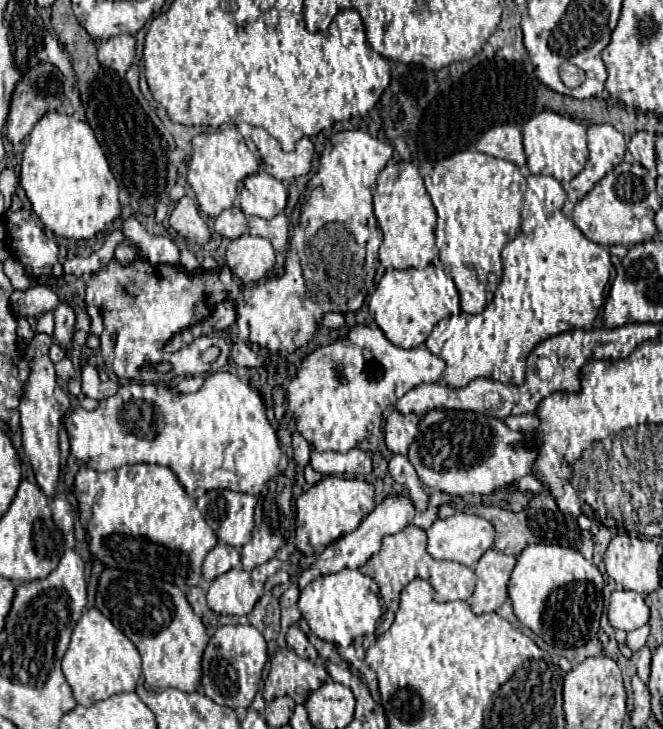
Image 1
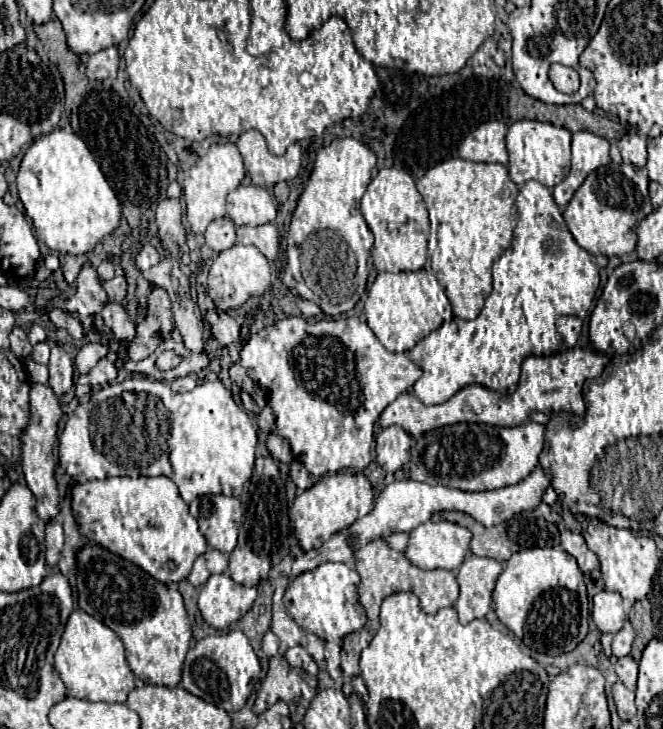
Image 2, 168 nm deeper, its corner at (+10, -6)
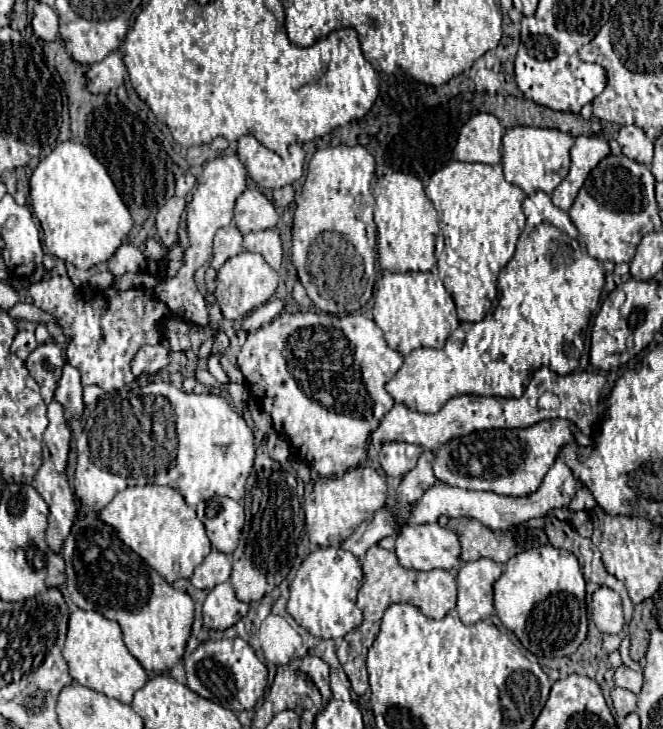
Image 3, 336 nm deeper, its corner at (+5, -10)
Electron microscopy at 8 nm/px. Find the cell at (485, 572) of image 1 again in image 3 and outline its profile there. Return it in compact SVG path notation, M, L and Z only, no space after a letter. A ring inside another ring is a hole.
M491 559L469 561L457 575L457 613L465 625L473 625L495 613L493 585L501 577L501 565Z

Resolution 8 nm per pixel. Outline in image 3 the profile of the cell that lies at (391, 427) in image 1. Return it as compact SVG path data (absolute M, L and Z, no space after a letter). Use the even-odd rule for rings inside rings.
M403 441L383 443L381 453L379 453L381 467L391 477L403 477L405 473L409 473L415 467L421 451L423 449L419 445L411 445Z

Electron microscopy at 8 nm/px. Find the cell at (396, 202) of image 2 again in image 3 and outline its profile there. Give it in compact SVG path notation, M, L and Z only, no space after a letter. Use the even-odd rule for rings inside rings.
M392 171L381 177L373 189L375 223L379 231L377 257L381 269L391 273L429 271L435 265L435 235L439 231L437 211L427 199L417 177L401 171Z

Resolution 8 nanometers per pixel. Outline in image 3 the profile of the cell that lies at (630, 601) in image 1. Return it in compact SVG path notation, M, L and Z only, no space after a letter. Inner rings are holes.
M599 587L591 599L591 617L599 631L615 635L623 629L621 597L609 587Z

